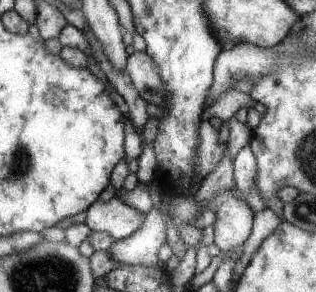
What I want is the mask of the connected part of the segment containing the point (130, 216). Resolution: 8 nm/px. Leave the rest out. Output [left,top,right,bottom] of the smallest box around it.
[86,196,145,241]

